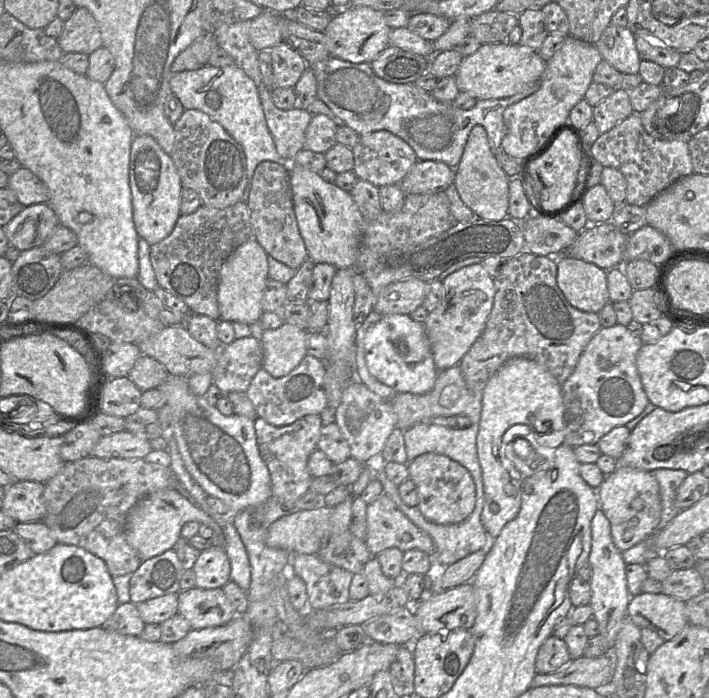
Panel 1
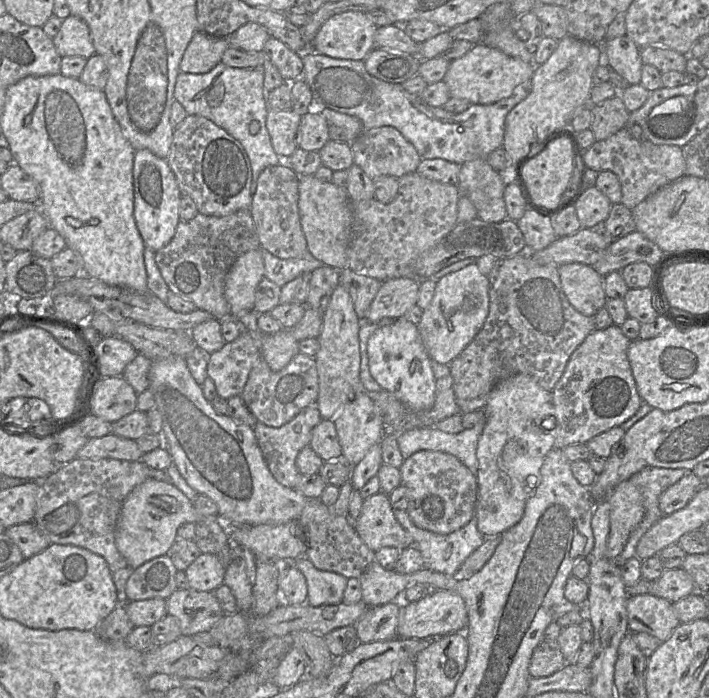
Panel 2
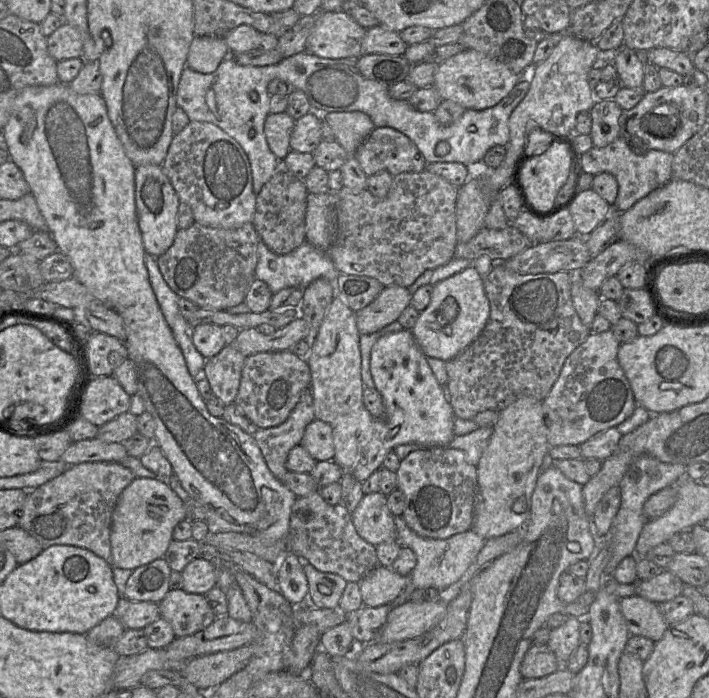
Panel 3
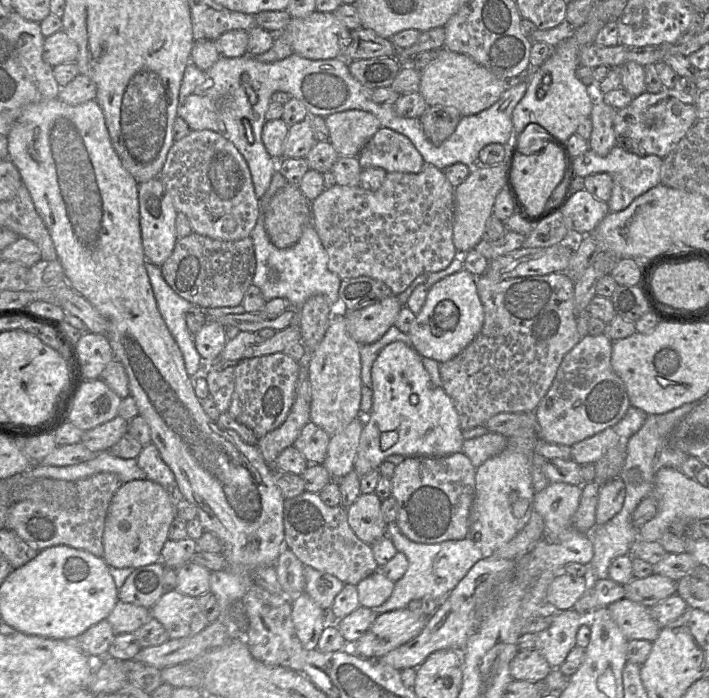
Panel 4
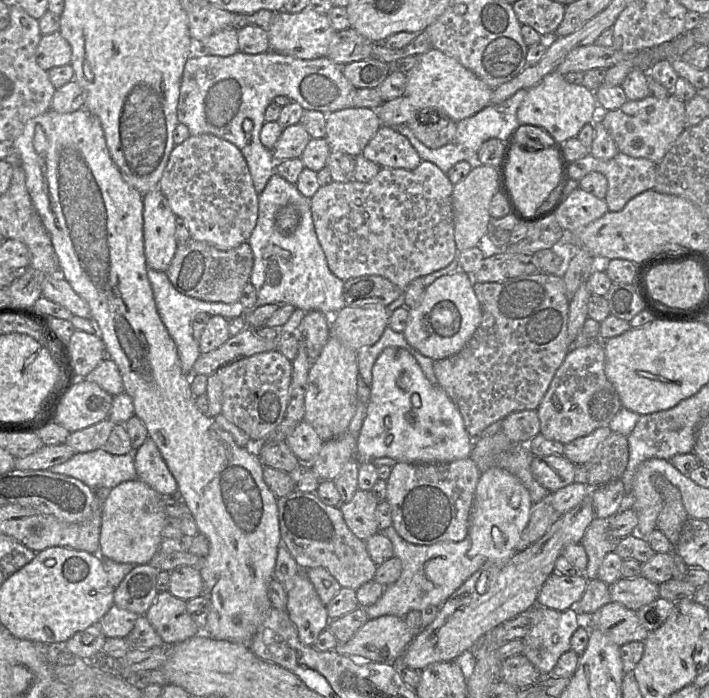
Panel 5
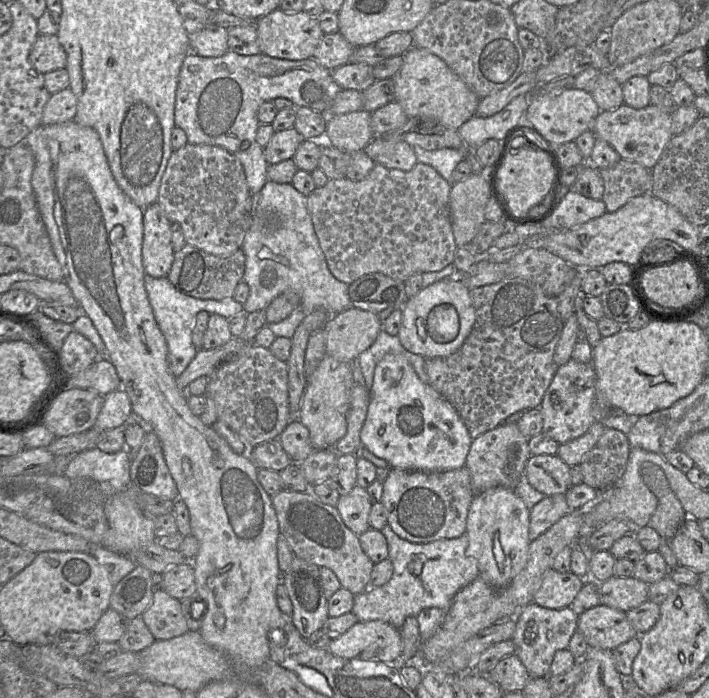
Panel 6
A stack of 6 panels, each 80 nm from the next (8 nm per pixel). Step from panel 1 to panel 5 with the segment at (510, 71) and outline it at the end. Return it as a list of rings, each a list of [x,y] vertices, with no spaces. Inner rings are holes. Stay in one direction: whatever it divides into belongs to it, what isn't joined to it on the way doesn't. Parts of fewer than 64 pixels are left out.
[[[435,48],[418,55],[415,66],[406,73],[406,77],[404,96],[416,110],[439,108],[455,122],[471,117],[487,107],[494,90],[456,59]]]

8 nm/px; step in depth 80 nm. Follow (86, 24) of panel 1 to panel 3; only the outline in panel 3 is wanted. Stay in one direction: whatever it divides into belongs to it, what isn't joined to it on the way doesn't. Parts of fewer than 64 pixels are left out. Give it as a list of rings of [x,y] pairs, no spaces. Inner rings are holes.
[[[64,22],[47,37],[47,50],[57,62],[82,58],[83,44],[80,33],[73,26]]]

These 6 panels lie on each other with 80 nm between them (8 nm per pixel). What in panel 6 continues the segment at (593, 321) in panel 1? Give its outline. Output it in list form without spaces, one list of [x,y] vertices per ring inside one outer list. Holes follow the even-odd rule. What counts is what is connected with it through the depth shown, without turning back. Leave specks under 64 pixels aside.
[[[505,278],[498,283],[480,286],[469,290],[476,316],[470,335],[465,340],[461,348],[455,353],[447,357],[425,359],[425,371],[429,379],[428,384],[456,409],[458,415],[466,425],[470,437],[475,439],[479,435],[502,424],[507,417],[517,412],[539,408],[544,394],[558,368],[553,360],[553,356],[564,328],[564,322],[558,309],[557,297],[547,296],[538,285],[524,278]]]

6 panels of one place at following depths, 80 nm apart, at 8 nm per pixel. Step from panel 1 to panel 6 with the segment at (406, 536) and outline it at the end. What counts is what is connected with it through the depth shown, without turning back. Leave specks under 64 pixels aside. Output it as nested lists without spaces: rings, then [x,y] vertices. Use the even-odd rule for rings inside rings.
[[[359,485],[346,495],[340,496],[336,508],[344,524],[357,536],[366,532],[373,501],[367,490]]]

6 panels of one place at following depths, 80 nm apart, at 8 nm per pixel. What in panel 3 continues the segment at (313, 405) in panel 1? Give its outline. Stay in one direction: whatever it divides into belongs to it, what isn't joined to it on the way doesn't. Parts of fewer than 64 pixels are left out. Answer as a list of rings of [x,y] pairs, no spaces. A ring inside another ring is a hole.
[[[289,350],[261,352],[245,359],[238,393],[233,403],[239,413],[258,428],[276,427],[286,421],[302,393],[310,389],[310,384],[311,374],[306,358],[300,358]]]

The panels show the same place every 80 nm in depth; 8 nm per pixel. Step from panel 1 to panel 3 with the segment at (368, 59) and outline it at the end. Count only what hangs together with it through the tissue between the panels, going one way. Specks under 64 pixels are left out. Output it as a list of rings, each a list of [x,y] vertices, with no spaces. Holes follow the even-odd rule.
[[[346,10],[322,12],[306,41],[306,51],[321,58],[358,59],[366,34]]]

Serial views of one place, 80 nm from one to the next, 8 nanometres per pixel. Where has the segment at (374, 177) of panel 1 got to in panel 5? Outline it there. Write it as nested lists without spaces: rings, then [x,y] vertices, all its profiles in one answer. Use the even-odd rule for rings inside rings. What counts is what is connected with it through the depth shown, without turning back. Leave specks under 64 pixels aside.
[[[381,126],[361,155],[381,167],[413,170],[421,158],[409,140],[395,128]]]

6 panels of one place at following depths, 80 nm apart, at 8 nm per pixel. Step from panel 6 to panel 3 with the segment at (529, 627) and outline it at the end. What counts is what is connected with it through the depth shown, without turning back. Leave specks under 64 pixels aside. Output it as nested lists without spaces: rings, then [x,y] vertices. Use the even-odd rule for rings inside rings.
[[[569,616],[561,626],[550,631],[547,646],[564,665],[580,644],[580,619]]]

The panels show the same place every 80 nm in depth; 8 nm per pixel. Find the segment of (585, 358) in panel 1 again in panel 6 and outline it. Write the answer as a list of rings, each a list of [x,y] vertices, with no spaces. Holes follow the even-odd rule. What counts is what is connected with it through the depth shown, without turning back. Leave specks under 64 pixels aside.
[[[572,358],[557,368],[539,408],[543,415],[542,433],[558,444],[583,435],[594,423],[600,422],[609,414],[620,411],[613,406],[599,403],[596,373],[592,363],[578,362]]]

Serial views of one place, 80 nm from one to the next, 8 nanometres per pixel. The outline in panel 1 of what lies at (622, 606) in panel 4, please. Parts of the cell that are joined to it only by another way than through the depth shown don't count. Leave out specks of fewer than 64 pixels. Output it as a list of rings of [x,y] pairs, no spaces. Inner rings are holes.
[[[663,593],[631,596],[627,617],[639,628],[649,628],[665,641],[671,640],[689,624],[684,601]]]

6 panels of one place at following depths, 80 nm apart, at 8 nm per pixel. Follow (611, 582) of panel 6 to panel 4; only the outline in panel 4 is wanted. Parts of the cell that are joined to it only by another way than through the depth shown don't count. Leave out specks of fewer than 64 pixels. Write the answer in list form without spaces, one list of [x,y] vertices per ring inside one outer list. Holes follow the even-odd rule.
[[[653,573],[645,578],[633,578],[623,587],[625,598],[650,607],[676,594],[677,581]]]

